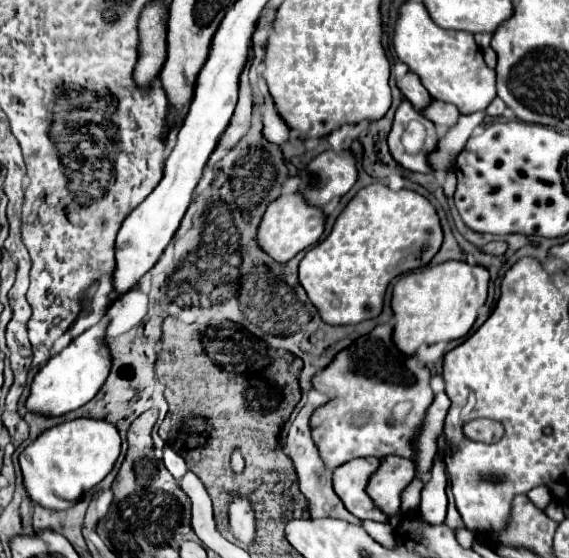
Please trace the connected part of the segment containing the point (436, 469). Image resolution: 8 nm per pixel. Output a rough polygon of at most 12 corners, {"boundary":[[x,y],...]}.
{"boundary":[[435,459],[419,505],[421,521],[437,525],[447,513],[447,475]]}

